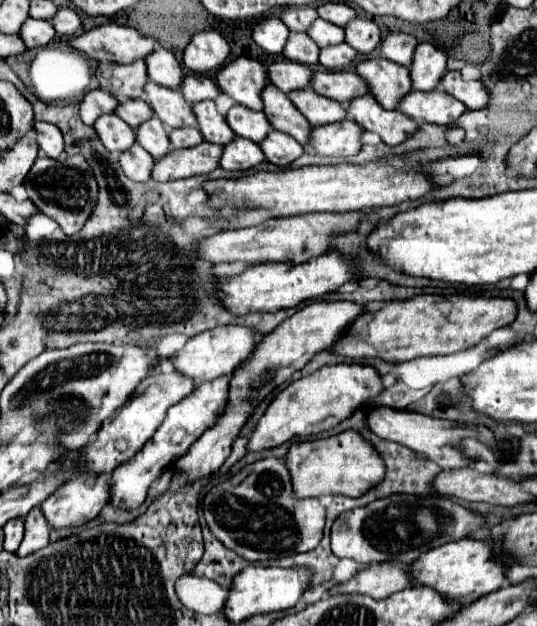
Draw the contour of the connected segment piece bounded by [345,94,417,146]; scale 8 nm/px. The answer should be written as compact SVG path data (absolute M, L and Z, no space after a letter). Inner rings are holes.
M371 94L353 98L345 110L347 110L347 116L349 118L353 116L353 120L363 130L379 134L387 146L401 144L417 130L417 124L413 120L409 120L409 116L405 116L397 110L385 110L385 108L377 106L377 102Z

